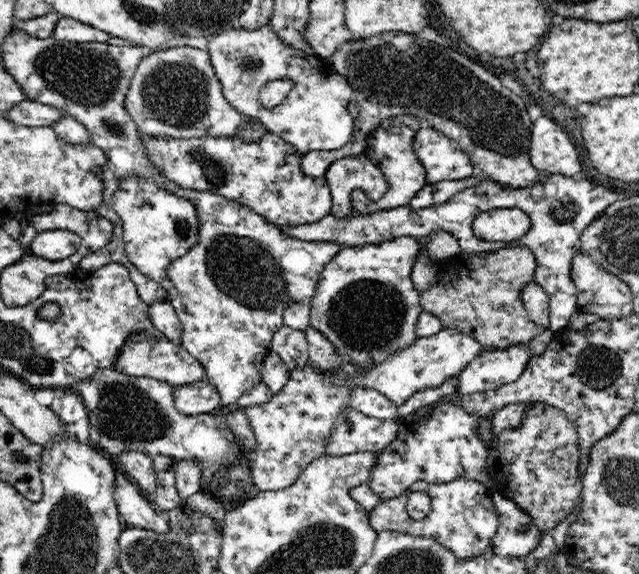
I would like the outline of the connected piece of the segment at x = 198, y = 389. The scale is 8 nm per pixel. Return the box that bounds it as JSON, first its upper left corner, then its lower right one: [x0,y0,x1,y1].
[174,380,220,416]

